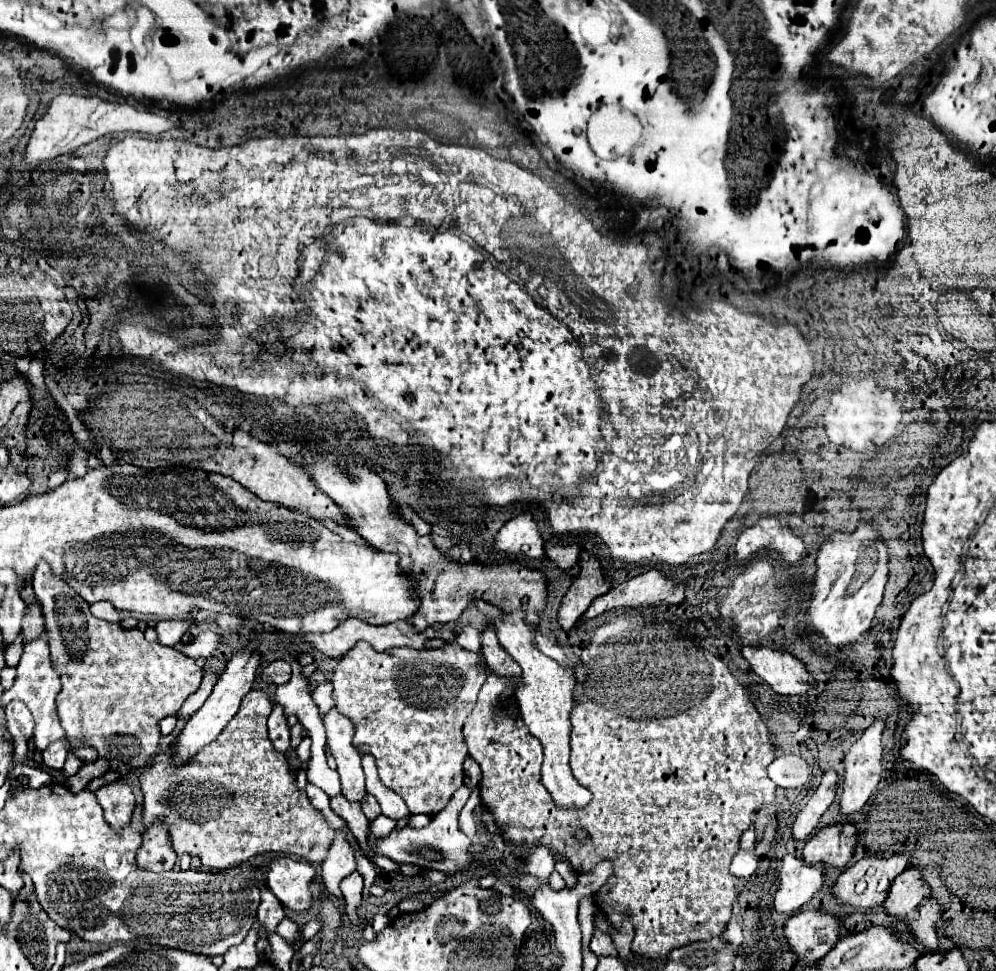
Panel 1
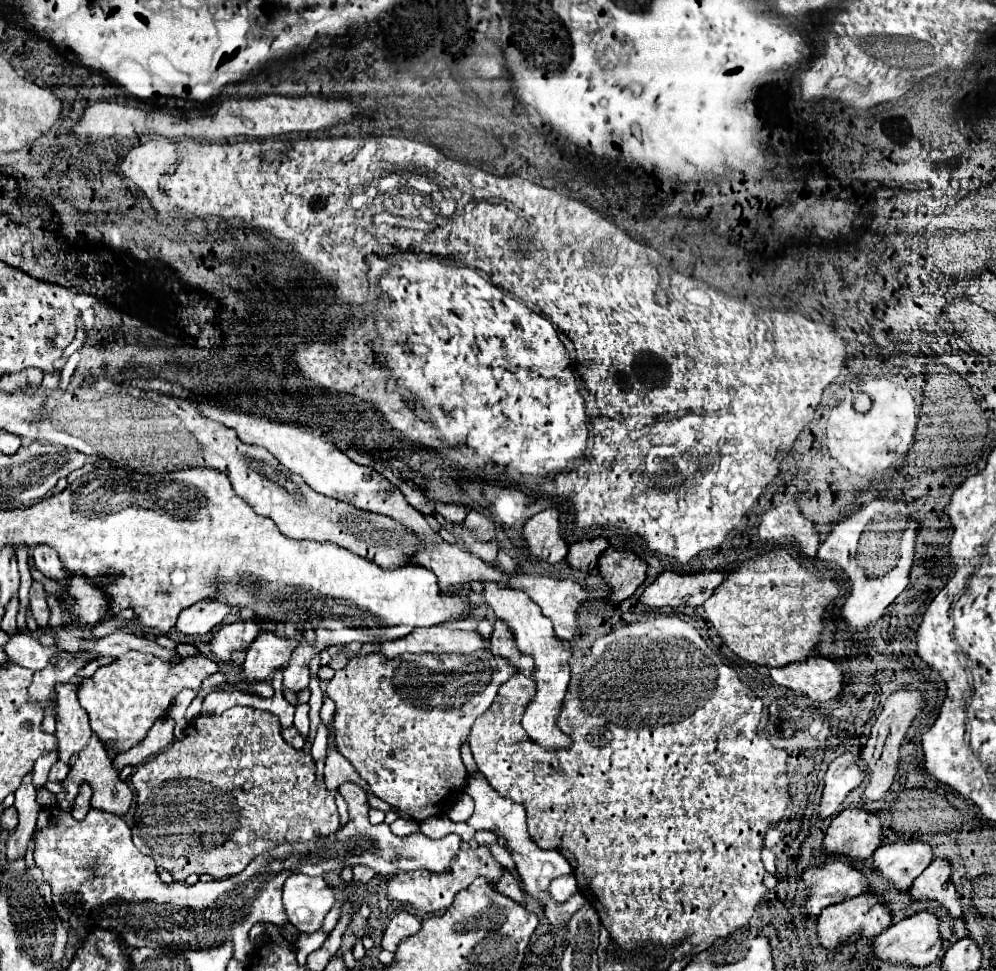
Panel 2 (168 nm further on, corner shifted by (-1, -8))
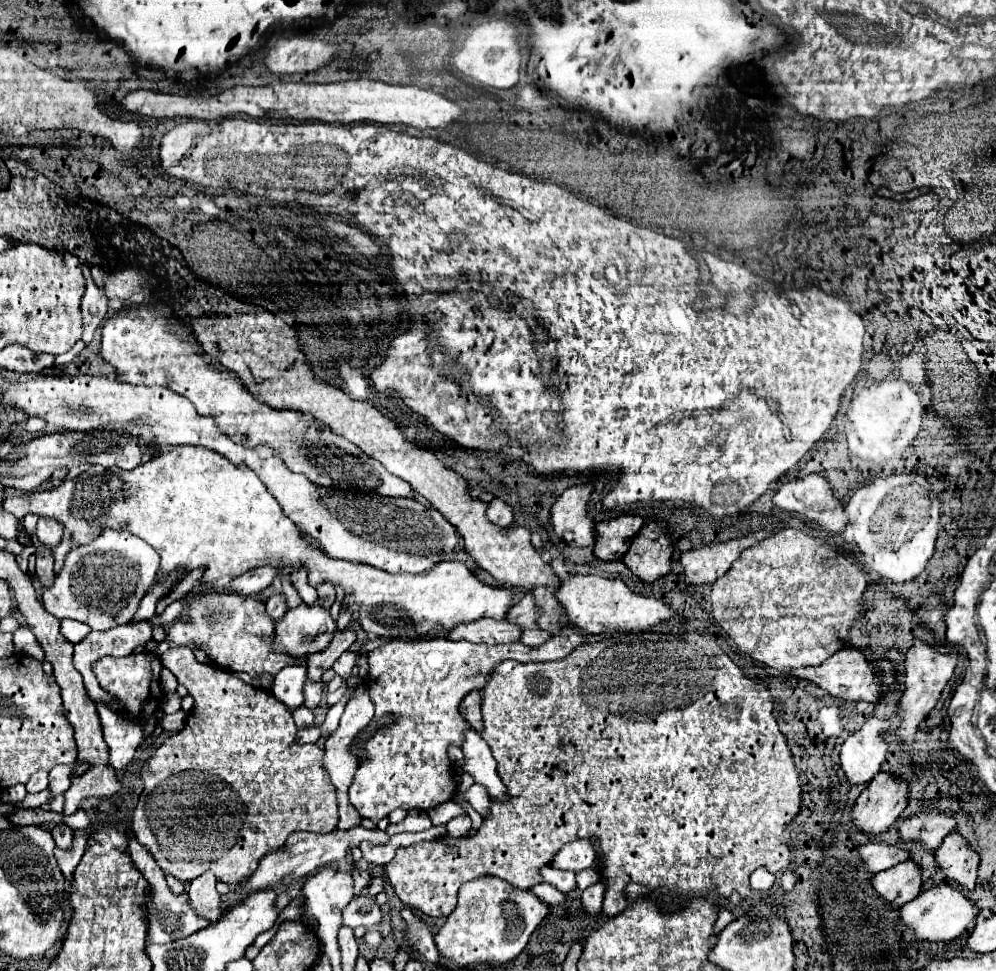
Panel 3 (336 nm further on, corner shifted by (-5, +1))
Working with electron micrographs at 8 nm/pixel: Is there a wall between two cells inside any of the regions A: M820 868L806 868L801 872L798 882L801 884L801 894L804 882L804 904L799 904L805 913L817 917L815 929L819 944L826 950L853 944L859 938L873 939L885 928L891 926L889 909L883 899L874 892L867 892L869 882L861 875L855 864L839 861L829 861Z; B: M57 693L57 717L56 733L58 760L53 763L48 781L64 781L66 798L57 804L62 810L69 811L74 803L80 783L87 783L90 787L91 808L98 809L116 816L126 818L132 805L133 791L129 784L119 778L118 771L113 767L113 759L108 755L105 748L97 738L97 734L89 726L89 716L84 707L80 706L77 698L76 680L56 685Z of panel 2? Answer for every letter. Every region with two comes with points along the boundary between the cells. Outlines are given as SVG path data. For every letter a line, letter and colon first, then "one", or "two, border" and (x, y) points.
A: two, border (866, 891), (827, 905), (817, 917)
B: two, border (59, 758), (68, 766), (68, 773), (64, 780)

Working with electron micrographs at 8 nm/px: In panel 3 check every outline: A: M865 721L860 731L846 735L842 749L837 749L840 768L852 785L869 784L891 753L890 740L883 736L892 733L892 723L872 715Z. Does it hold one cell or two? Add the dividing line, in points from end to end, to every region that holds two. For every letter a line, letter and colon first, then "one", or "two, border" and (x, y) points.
A: one

